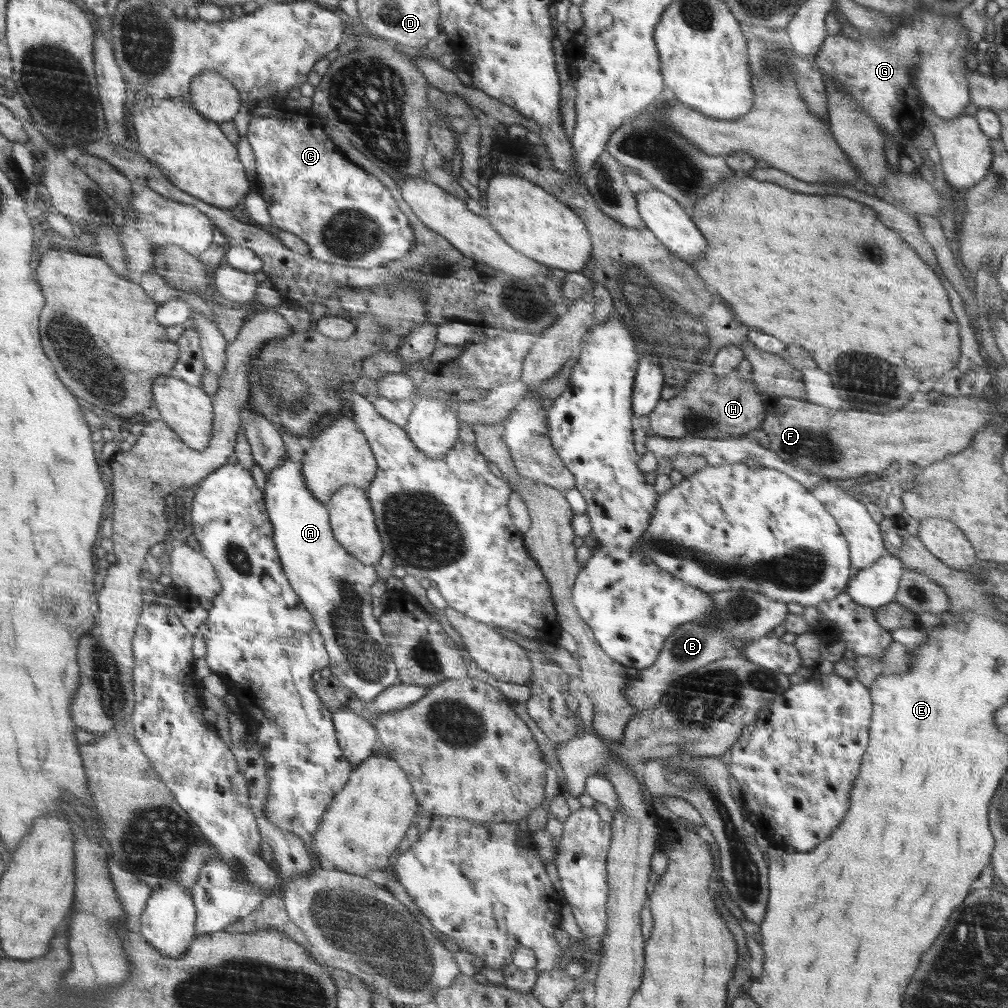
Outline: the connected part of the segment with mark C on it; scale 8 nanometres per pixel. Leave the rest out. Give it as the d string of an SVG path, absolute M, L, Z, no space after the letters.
M285 112L250 121L247 138L256 159L254 187L267 204L272 224L305 240L314 258L335 265L370 269L406 257L415 244L415 230L403 205L378 182L378 176L374 178L346 160L322 130L322 121L316 116L288 118Z

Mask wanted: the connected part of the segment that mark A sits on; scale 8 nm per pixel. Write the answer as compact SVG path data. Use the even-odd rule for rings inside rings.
M287 454L287 458L266 478L264 494L268 516L274 524L274 546L287 578L291 579L291 586L315 617L327 653L330 655L331 674L346 688L352 690L359 699L370 703L380 693L400 682L398 667L395 665L391 650L388 650L384 630L372 614L370 588L378 580L376 568L374 565L360 562L335 538L328 506L326 503L320 503L320 500L312 495L302 473L302 463L291 460L291 456Z

